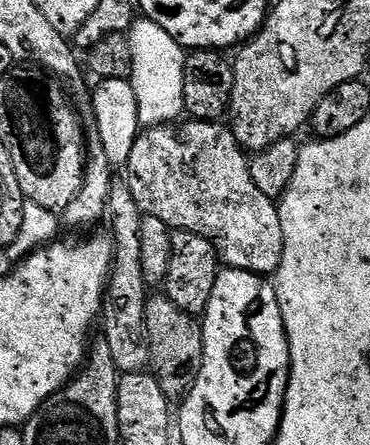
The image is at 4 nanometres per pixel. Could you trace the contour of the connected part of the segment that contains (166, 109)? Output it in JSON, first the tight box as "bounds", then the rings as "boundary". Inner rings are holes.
{"bounds":[128,16,188,127],"boundary":[[[139,16],[130,26],[128,34],[131,45],[131,71],[129,83],[136,91],[138,123],[142,127],[168,125],[186,113],[184,103],[184,63],[188,56],[181,43],[172,39],[160,23]]]}

